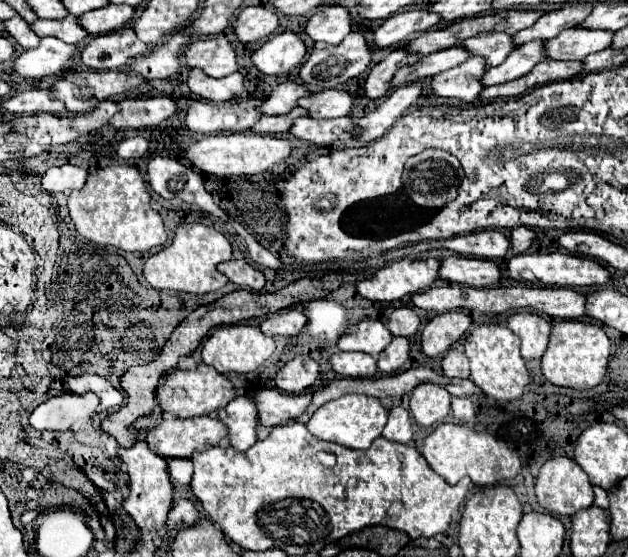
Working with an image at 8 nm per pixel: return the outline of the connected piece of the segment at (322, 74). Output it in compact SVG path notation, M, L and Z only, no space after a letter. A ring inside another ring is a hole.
M354 31L338 45L316 43L310 57L308 57L308 61L300 69L300 77L312 93L322 91L322 89L336 89L338 85L346 83L348 79L358 77L360 73L364 73L370 67L370 59L372 59L372 47L364 41L362 31Z

